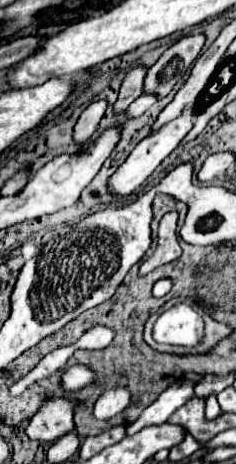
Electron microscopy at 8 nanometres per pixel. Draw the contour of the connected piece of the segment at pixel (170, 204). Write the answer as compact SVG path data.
M162 193L156 195L156 199L154 199L154 221L152 221L152 231L156 231L158 221L160 221L162 215L168 213L168 211L186 213L186 205L180 203L180 201L176 201L176 199L170 197L170 195L162 195Z

